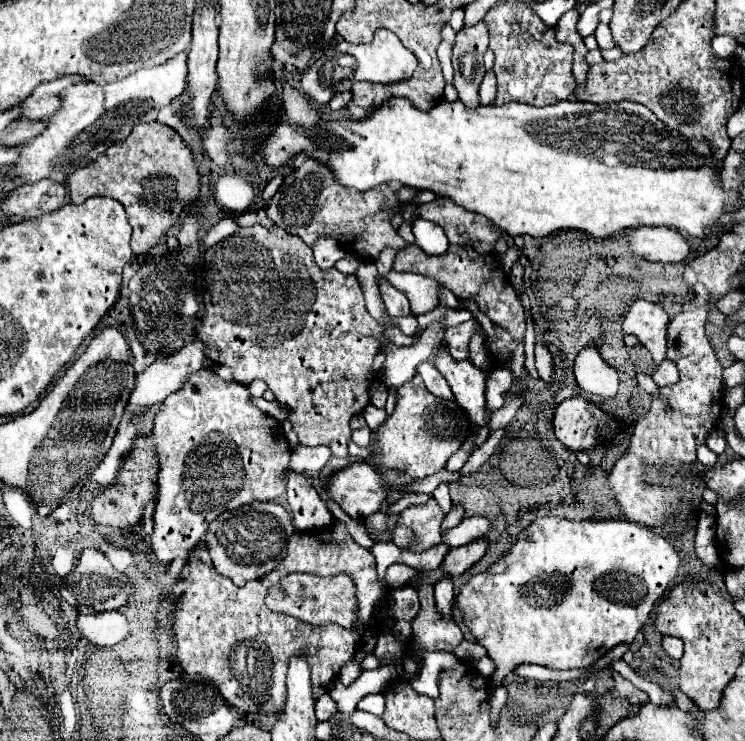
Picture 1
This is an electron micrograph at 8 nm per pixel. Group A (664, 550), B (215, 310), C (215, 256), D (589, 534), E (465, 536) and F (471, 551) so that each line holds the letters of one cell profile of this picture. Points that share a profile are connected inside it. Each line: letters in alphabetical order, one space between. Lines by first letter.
A D
B C
E
F

